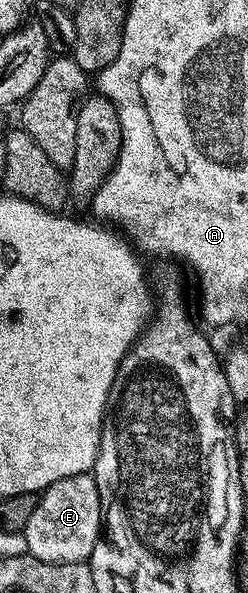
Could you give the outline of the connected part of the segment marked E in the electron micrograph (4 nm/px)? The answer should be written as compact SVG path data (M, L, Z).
M57 483L39 494L34 515L26 523L23 544L31 556L46 563L87 562L102 541L102 510L98 487L94 483Z

